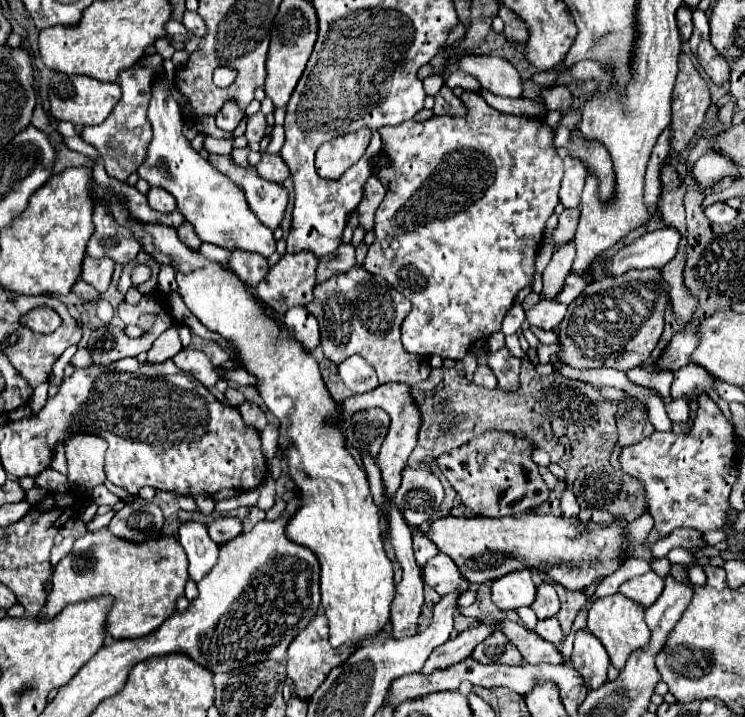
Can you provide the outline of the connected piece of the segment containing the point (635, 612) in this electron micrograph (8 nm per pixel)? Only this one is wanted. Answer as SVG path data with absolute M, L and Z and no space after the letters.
M615 593L611 597L601 597L593 603L593 607L589 609L589 615L587 615L587 629L601 641L601 645L605 647L609 659L611 659L611 665L621 671L627 657L637 651L637 649L643 649L647 643L649 643L649 627L643 619L643 607L639 607L635 601Z

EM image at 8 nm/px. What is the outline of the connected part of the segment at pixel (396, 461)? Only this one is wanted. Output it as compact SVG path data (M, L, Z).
M387 383L387 385L379 385L377 389L363 393L363 395L355 395L351 399L347 399L341 409L343 409L343 419L346 421L351 418L355 411L363 411L372 407L379 407L383 411L389 413L391 417L391 425L387 431L387 437L383 441L381 453L377 457L377 467L381 471L381 479L383 479L383 487L385 487L385 497L391 499L401 483L401 471L407 465L407 457L411 455L415 443L417 443L417 431L419 431L419 411L415 411L415 403L409 395L409 387L401 385L401 383Z

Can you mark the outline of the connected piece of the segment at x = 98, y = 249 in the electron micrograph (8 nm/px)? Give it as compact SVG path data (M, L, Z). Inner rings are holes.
M99 203L93 207L93 223L95 233L87 243L89 257L111 257L119 265L127 265L131 263L131 259L137 257L141 245L137 247L131 231L125 231L125 227L119 227L115 219L111 219L105 205Z

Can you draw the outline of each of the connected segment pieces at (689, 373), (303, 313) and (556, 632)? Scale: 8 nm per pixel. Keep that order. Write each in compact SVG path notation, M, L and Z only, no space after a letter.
M689 363L685 367L681 367L679 371L675 371L675 381L671 385L671 397L681 397L681 395L689 395L693 397L695 387L703 387L705 391L711 389L713 385L713 375L707 375L707 371L703 371L703 367Z
M305 307L289 309L283 317L283 323L293 331L295 339L307 351L313 351L315 347L319 347L319 323Z
M555 617L551 619L543 619L543 621L537 621L535 629L533 629L539 637L551 641L551 643L559 643L561 641L561 627L559 627L559 621Z

